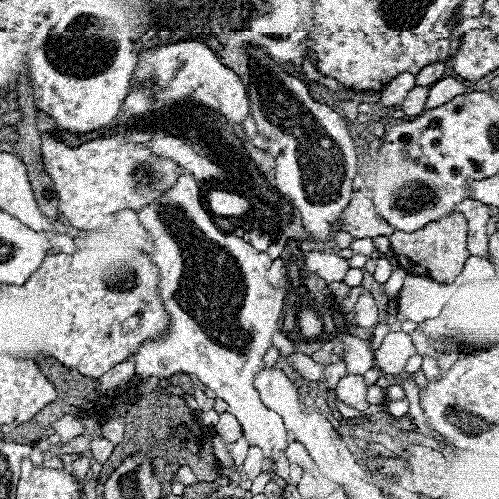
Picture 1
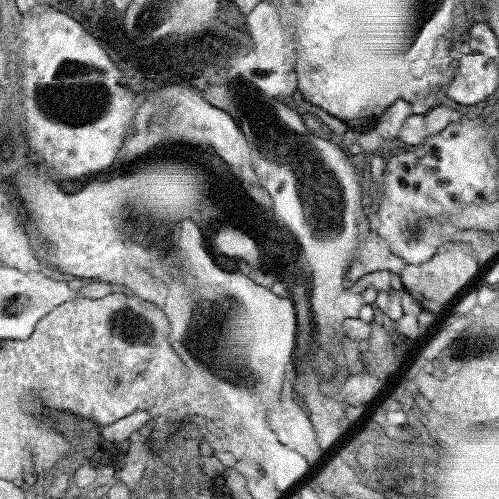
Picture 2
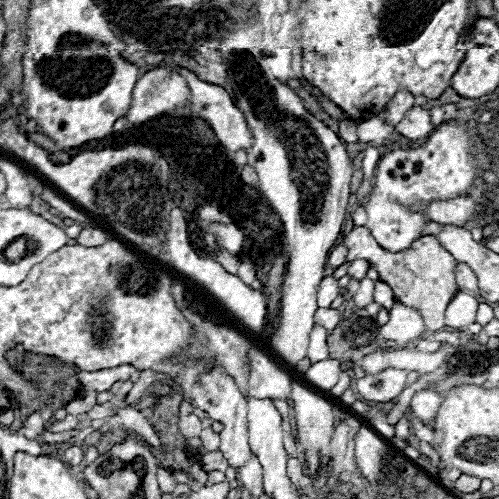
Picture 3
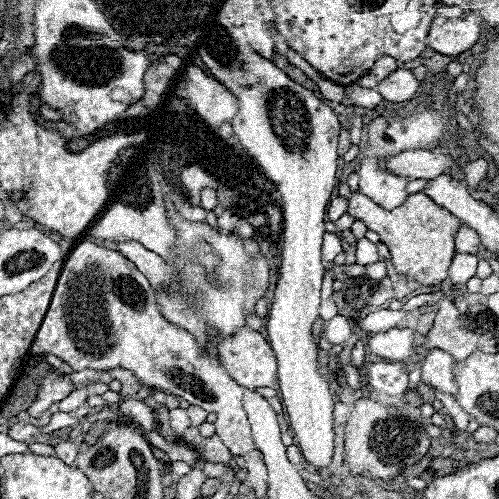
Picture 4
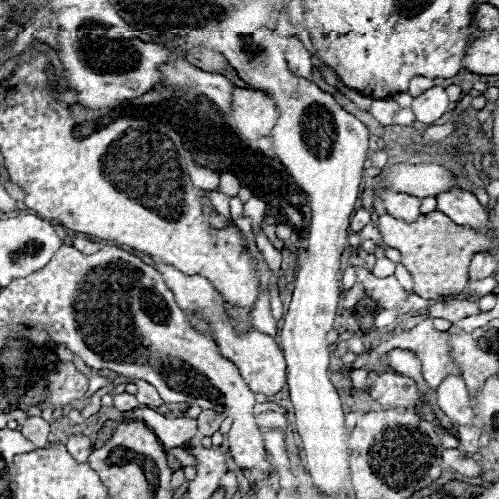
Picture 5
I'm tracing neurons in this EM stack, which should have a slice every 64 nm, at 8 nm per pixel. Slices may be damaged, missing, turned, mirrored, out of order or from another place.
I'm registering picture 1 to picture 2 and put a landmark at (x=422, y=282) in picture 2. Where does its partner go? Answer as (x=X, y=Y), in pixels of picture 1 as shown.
(x=412, y=248)

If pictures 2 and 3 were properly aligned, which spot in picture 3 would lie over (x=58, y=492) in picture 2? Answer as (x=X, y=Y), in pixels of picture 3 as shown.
(x=32, y=434)

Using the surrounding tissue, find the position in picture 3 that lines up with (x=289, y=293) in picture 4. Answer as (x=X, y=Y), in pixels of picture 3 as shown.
(x=281, y=334)

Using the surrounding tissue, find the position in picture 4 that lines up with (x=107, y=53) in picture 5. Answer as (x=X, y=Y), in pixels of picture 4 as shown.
(x=98, y=62)

